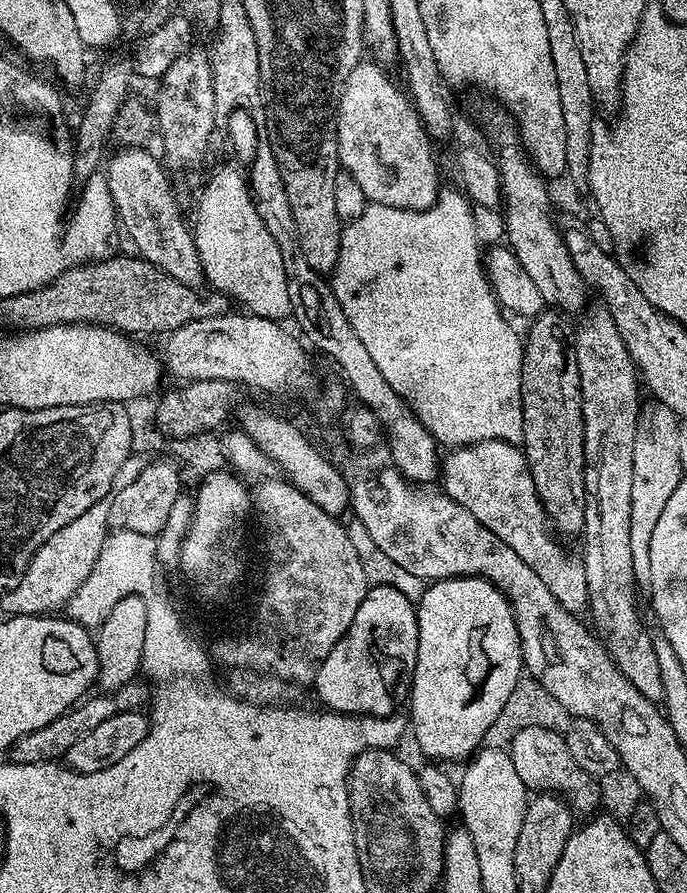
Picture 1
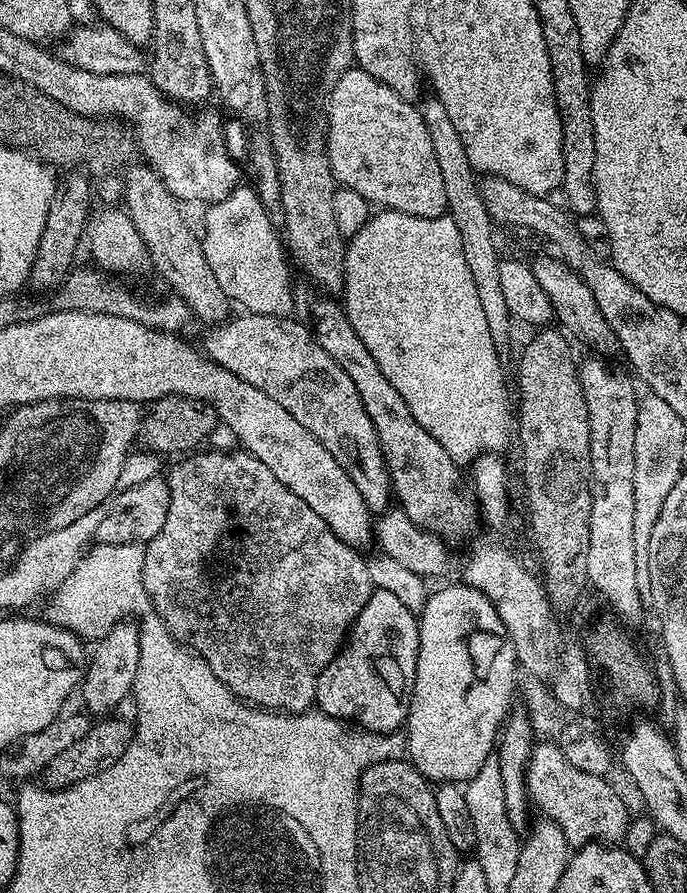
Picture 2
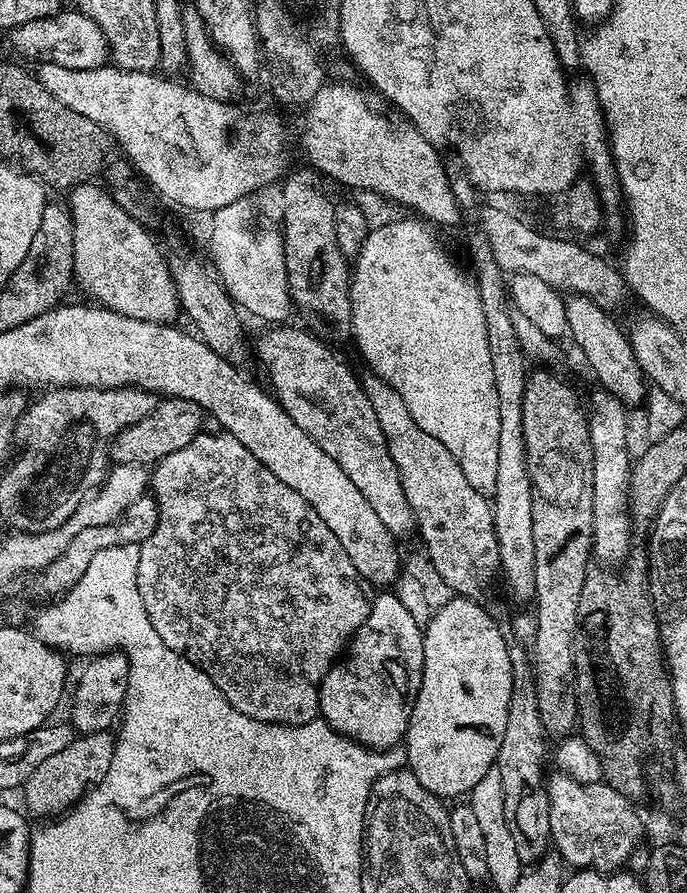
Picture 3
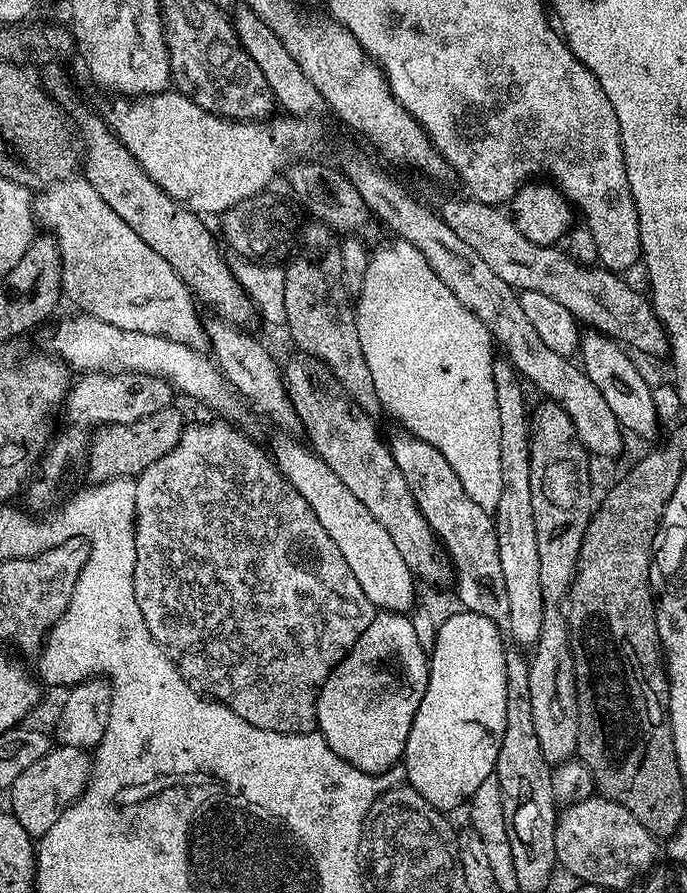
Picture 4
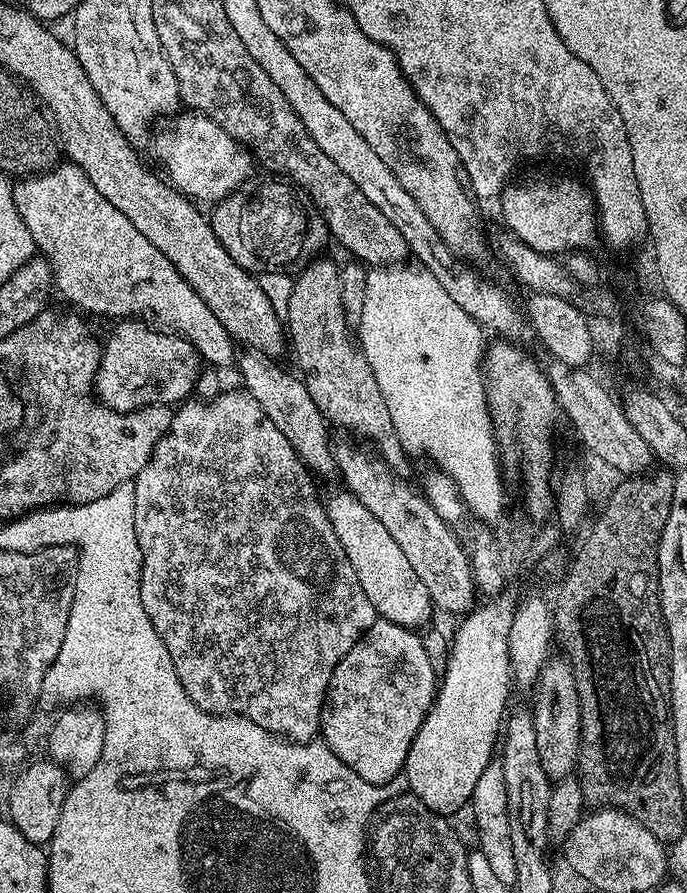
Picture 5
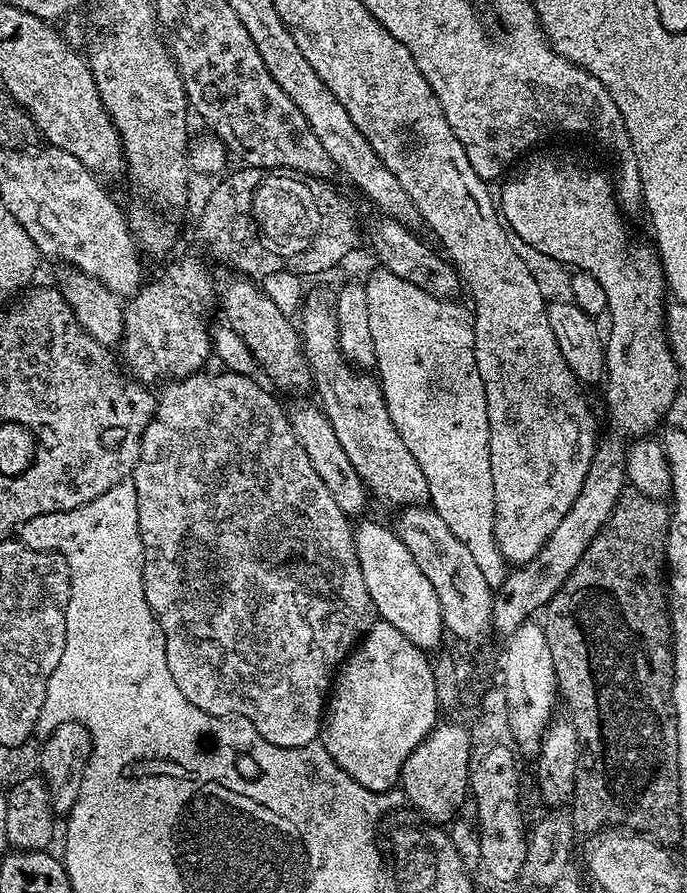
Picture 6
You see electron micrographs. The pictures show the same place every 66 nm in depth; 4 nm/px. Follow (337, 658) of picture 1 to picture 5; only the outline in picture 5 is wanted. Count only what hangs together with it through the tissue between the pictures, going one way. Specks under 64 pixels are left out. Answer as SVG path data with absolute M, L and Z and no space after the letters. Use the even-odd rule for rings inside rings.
M378 618L370 630L350 646L338 666L334 666L334 674L330 674L320 715L322 739L331 752L338 754L338 758L358 774L358 778L366 778L371 784L389 784L403 773L410 746L436 699L437 687L438 677L431 669L421 637L413 629Z

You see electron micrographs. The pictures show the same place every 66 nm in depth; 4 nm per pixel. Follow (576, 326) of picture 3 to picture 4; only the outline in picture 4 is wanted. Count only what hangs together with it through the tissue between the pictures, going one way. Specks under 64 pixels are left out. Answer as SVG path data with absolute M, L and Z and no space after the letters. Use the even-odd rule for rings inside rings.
M588 330L581 335L578 349L579 363L590 378L590 382L594 382L594 386L598 386L598 390L602 390L602 396L606 398L606 404L610 406L610 410L614 410L614 416L620 420L621 425L628 426L628 424L632 424L632 428L636 432L652 432L655 430L656 424L658 425L654 394L652 393L653 385L648 384L647 378L640 373L639 366L628 355L630 355L630 352L625 345L600 331Z

